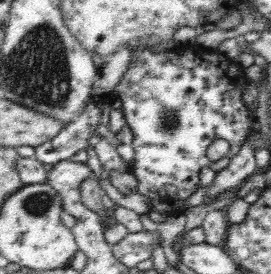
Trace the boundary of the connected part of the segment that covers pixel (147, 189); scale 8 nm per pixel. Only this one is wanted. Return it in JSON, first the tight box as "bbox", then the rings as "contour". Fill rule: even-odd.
{"bbox":[115,45,253,215],"contour":[[[196,45],[174,48],[158,55],[152,54],[150,50],[133,52],[133,60],[116,86],[115,95],[118,94],[122,100],[121,109],[133,133],[131,145],[135,156],[132,171],[139,181],[138,191],[148,198],[151,209],[172,215],[183,213],[186,199],[199,188],[200,169],[209,167],[212,172],[220,171],[238,153],[246,140],[248,129],[253,125],[252,114],[242,100],[248,83],[244,69],[232,59],[216,51],[202,50]],[[216,139],[225,139],[230,147],[225,156],[211,161],[206,156],[206,149]]]}

